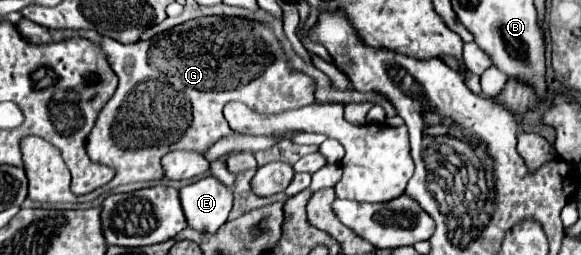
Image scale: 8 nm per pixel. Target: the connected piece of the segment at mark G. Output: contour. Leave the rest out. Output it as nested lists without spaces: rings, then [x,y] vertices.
[[[213,16],[189,20],[163,32],[163,36],[135,44],[121,44],[85,30],[49,30],[27,18],[21,18],[17,30],[37,44],[69,36],[89,38],[103,46],[113,72],[119,76],[113,98],[99,112],[97,124],[87,138],[89,158],[113,168],[115,178],[107,186],[87,194],[87,200],[121,184],[163,180],[165,170],[161,158],[165,154],[173,150],[205,154],[217,140],[233,136],[235,132],[221,112],[223,104],[229,100],[243,102],[259,114],[281,114],[303,108],[315,100],[313,80],[287,66],[281,44],[273,32],[263,24],[241,18]]]

